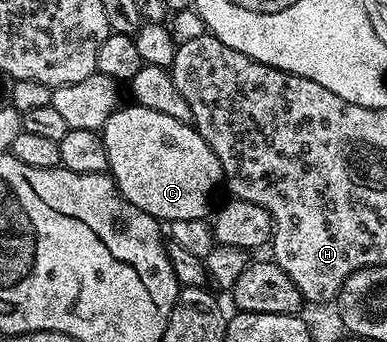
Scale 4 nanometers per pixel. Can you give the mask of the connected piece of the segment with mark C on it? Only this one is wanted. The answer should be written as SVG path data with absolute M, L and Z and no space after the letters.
M137 104L119 105L117 110L108 116L108 120L101 128L102 143L108 156L108 173L118 186L118 191L128 201L136 204L153 218L169 224L176 220L196 220L206 218L211 213L210 201L214 198L218 186L223 185L224 175L222 165L212 152L212 148L200 136L189 122L172 120L172 116L164 116L164 112L156 112L152 108L144 108Z

